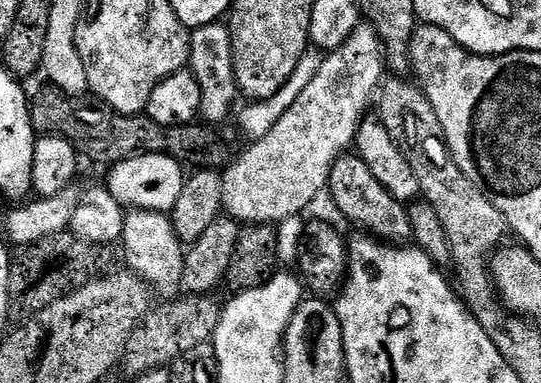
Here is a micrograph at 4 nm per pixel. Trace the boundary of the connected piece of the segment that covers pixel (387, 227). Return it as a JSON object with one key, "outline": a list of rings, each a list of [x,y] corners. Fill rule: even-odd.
{"outline":[[[345,153],[341,155],[332,167],[332,172],[328,178],[326,188],[327,194],[332,194],[332,199],[336,202],[336,207],[352,223],[357,223],[360,227],[365,227],[369,236],[380,241],[391,241],[400,245],[412,235],[412,219],[408,216],[409,208],[405,204],[398,202],[391,193],[387,191],[370,173],[370,169],[359,155],[355,153]]]}

